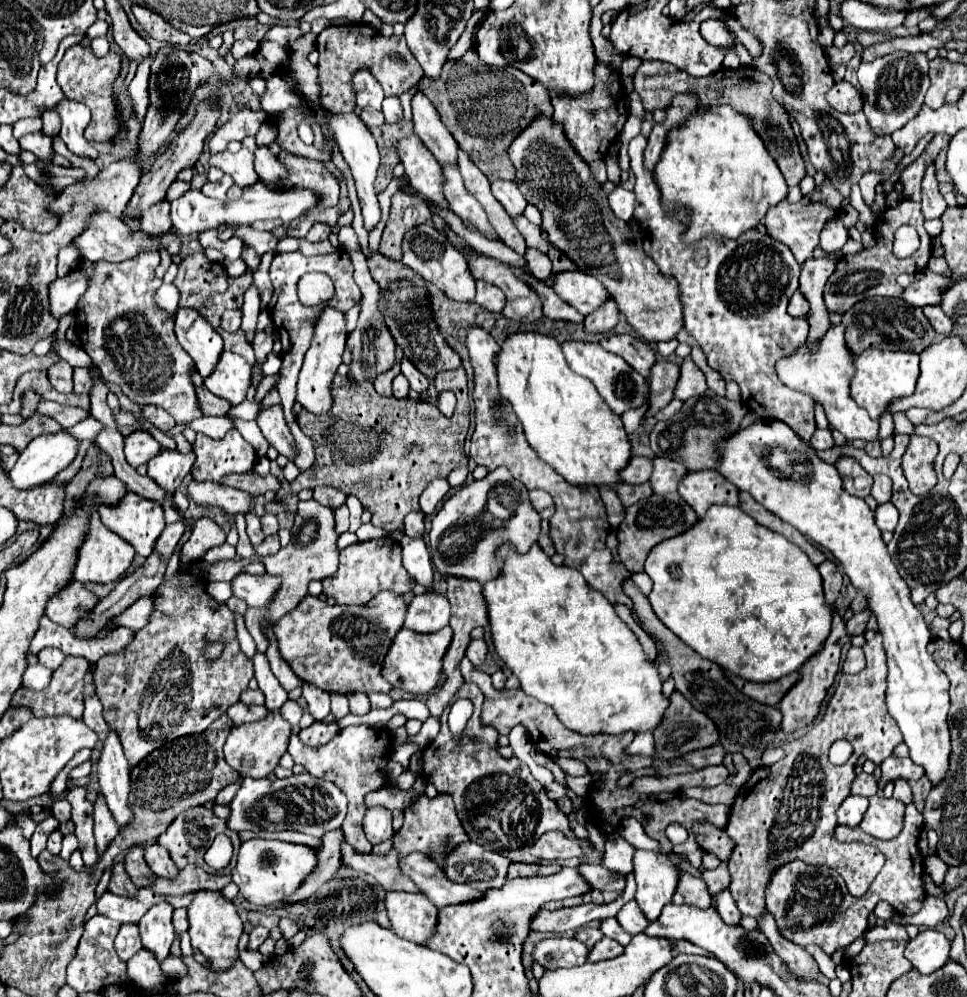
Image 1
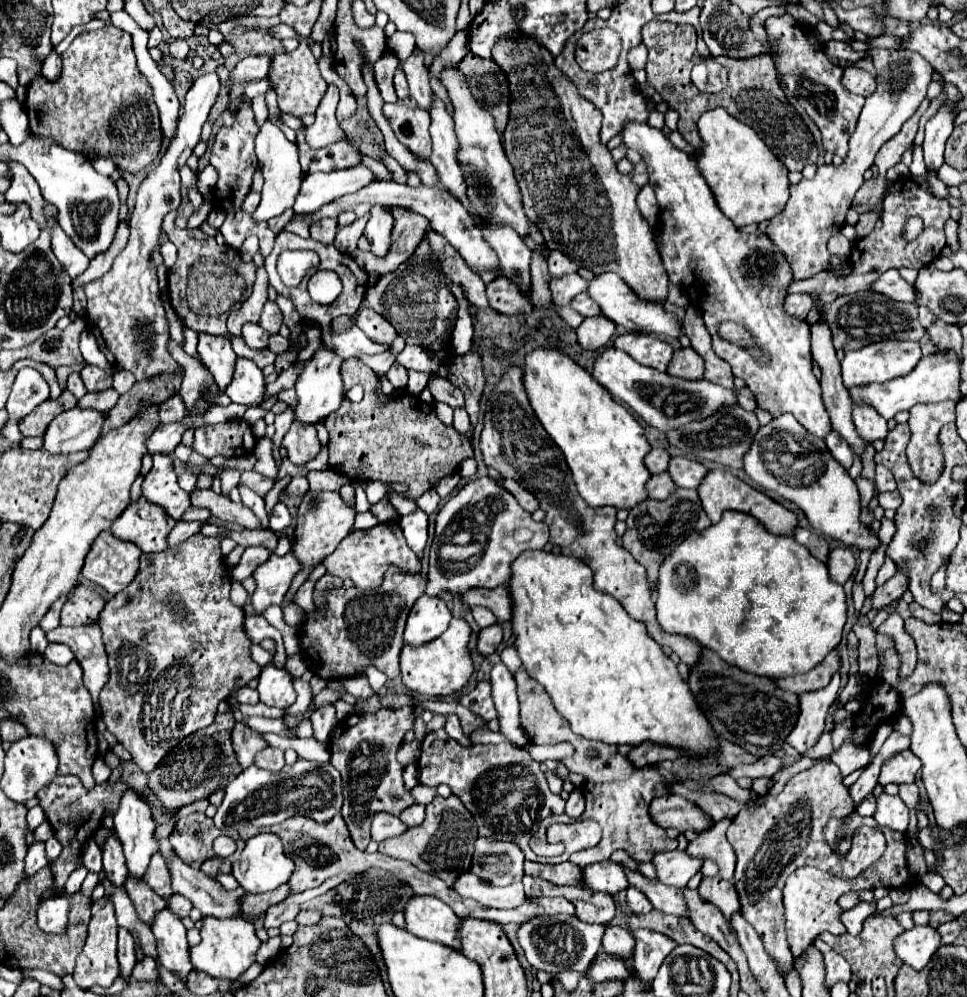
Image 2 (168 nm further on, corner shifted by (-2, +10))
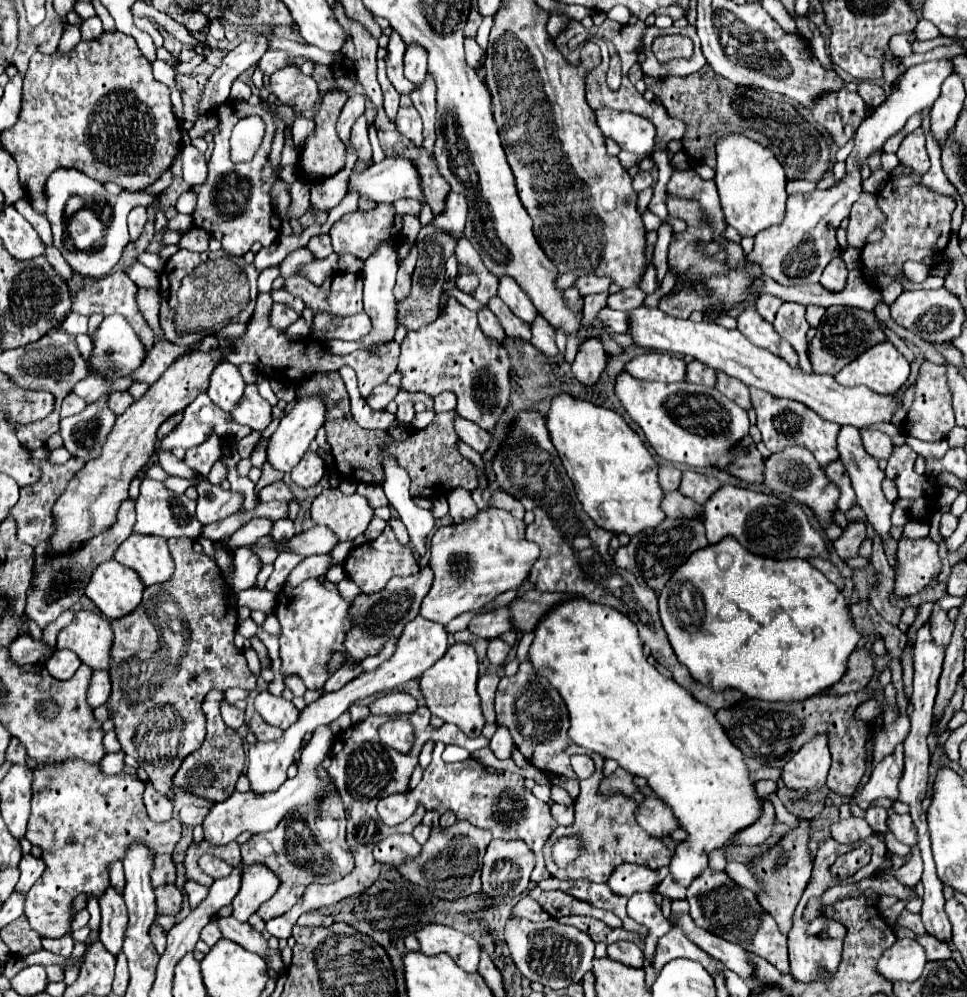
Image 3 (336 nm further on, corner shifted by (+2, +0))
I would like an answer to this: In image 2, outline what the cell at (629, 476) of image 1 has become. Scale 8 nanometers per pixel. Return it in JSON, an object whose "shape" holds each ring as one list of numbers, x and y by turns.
{"shape":[[654,448,648,456,646,456,646,466,652,474,662,474,668,470,668,462,670,462,670,454,662,448]]}

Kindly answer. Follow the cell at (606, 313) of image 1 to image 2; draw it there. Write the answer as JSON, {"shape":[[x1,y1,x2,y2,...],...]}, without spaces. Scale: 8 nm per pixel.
{"shape":[[594,316,594,318,586,318,578,328,578,344,584,350,600,350,602,346,608,344,608,340,614,336,614,322,610,322,606,316]]}

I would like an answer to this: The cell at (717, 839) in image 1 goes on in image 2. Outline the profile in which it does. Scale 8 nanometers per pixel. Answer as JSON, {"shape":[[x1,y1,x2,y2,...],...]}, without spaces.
{"shape":[[676,794,654,798,650,804,650,816,654,818,654,824,664,830,678,828,680,832,686,832,692,828,700,834,708,830,710,824,710,818,698,806]]}

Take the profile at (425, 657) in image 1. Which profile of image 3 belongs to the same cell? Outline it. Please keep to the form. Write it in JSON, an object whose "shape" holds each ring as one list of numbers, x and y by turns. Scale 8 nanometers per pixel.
{"shape":[[456,642,448,646,446,654,418,678,418,688,426,698,426,706,434,716,442,718,444,722,456,724,466,736,476,738,484,728,480,698,476,694,476,680,478,680,478,662,474,648,470,644]]}

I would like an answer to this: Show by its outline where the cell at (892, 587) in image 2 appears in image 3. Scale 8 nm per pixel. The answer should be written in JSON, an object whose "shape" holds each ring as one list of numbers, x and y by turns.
{"shape":[[930,536,920,540,900,540,896,558,896,598,918,594,924,586,928,586,928,582,940,572,942,566,938,558,938,544]]}

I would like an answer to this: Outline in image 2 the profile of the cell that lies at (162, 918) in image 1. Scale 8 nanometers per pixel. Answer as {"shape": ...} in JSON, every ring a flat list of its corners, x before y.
{"shape":[[162,910,156,914,152,932,158,940,158,954,162,966,174,972,180,980,186,980,194,966,190,962,190,944,186,940,186,928,176,914,170,910]]}

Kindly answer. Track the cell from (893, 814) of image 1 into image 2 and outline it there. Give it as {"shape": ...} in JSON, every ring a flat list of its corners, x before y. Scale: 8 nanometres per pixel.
{"shape":[[882,794,878,798,878,810,874,814,874,820,880,826,888,826,896,832,906,832,908,822,910,822,910,810,906,808,900,796]]}

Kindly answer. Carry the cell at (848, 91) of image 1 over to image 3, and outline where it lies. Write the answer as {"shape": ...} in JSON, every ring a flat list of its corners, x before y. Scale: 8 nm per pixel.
{"shape":[[858,82,858,94,860,94,862,100,864,100,866,104,870,104,872,108,876,108,878,104,882,104,884,98,886,98,882,86,878,86,878,84,874,84,874,82]]}

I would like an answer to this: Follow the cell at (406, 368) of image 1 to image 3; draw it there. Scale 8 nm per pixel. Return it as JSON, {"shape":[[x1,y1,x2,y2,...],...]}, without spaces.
{"shape":[[454,416,454,430,458,432,460,440,470,444,478,454,482,454,488,448,490,434,486,430,478,428,474,422,470,422,470,420,462,418,462,416]]}

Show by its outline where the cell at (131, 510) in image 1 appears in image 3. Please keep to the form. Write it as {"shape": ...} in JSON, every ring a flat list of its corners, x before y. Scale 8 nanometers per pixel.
{"shape":[[130,534,114,552,114,560,134,568,146,586,166,582,174,572,174,562,164,538]]}

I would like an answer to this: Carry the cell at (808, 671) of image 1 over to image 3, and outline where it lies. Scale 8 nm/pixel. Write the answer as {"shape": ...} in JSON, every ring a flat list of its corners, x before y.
{"shape":[[814,736,806,742,782,768,782,780,788,788,814,792,826,784,826,774,830,770,830,750,826,736]]}

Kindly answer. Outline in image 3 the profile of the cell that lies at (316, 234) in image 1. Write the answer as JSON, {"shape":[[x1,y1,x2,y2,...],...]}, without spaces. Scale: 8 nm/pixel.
{"shape":[[318,234,318,236,312,236,310,242,308,242,308,248,312,250,312,254,316,258,328,258,332,254,332,242,330,242,330,236,328,234]]}

